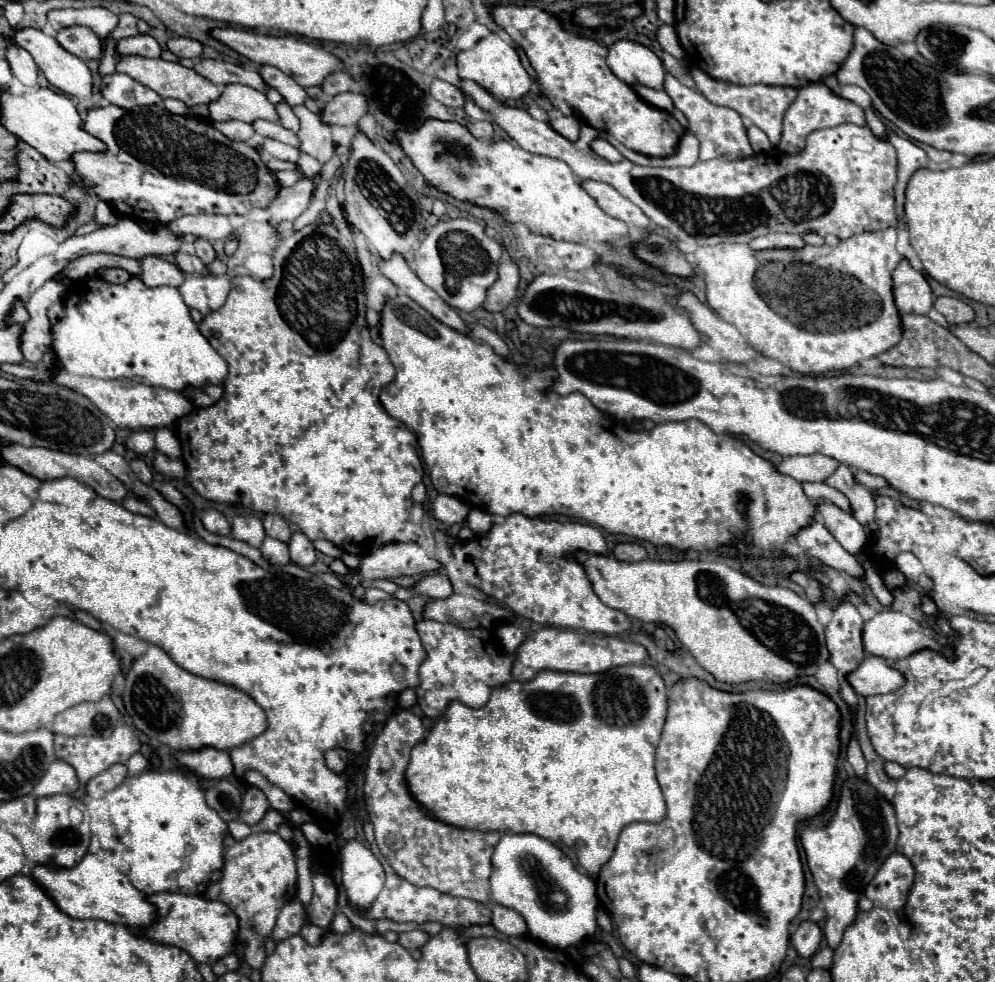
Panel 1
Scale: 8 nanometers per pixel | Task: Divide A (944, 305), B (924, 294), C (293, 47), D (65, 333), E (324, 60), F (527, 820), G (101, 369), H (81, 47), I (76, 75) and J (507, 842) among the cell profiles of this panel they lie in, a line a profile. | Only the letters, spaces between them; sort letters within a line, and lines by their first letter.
A
B
C E
D G
F
H
I
J

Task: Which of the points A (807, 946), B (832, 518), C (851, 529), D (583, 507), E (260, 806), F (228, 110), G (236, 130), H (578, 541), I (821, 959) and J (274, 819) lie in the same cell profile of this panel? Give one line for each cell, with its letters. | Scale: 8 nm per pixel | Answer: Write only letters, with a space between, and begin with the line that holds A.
A
B C
D
E
F
G
H
I
J

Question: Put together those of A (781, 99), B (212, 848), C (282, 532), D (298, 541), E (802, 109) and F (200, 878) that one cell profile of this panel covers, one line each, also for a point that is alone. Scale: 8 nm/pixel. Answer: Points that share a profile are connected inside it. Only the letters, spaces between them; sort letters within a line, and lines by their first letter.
A
B F
C
D
E

